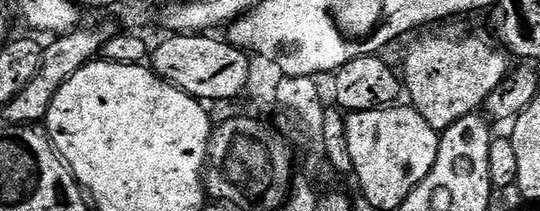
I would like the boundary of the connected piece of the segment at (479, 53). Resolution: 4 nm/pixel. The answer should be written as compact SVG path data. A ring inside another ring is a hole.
M424 36L421 40L414 41L404 56L404 72L402 71L402 84L406 89L406 96L412 99L409 100L411 107L441 134L454 126L454 122L479 113L490 94L494 94L494 90L498 90L510 75L509 57L501 52L476 36Z

